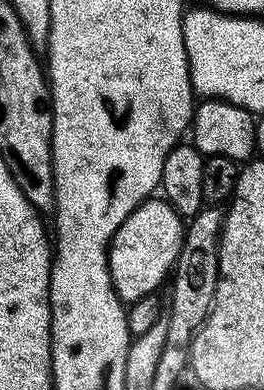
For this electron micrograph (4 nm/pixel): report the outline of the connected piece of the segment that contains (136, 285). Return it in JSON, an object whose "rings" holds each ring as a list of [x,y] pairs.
{"rings":[[[151,197],[139,205],[123,221],[122,226],[115,232],[108,248],[108,266],[110,267],[111,283],[120,300],[129,305],[136,300],[153,294],[164,279],[175,268],[177,257],[184,244],[184,230],[186,228],[183,217],[162,197]]]}

